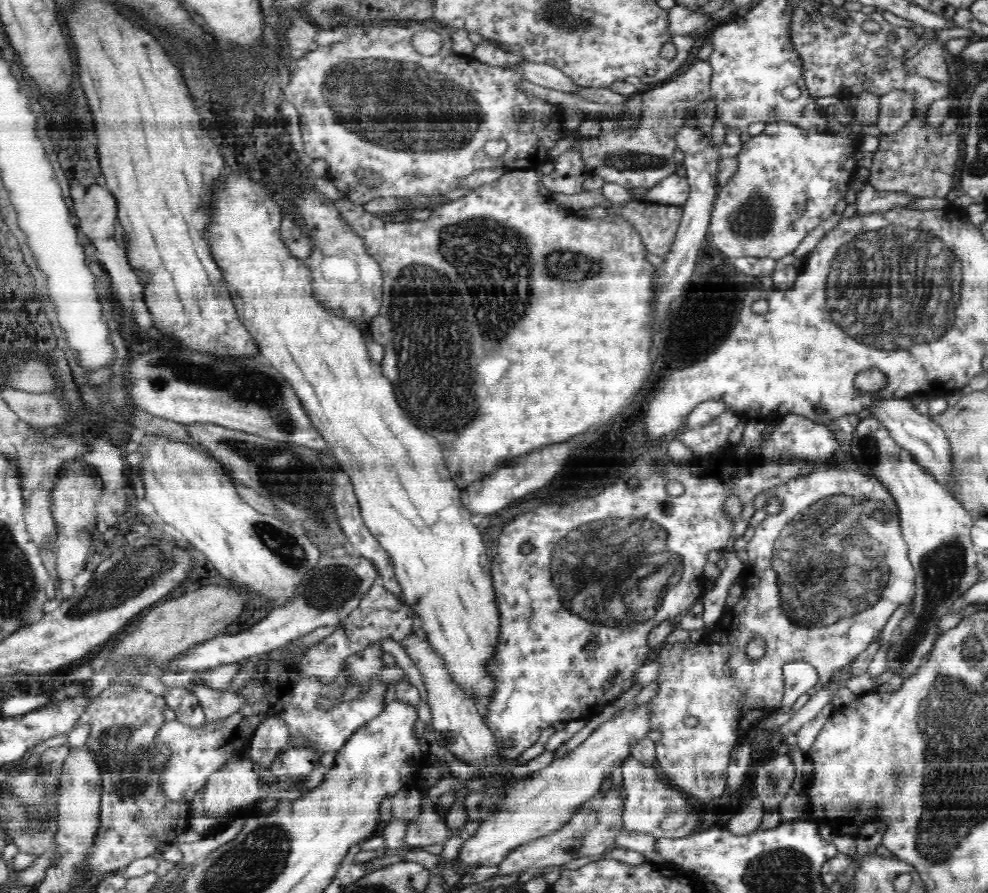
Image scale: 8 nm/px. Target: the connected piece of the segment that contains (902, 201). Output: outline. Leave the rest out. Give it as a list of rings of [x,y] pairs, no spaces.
[[[866,183],[856,194],[858,212],[886,212],[896,205],[906,206],[914,200],[914,196],[906,192],[878,191]]]

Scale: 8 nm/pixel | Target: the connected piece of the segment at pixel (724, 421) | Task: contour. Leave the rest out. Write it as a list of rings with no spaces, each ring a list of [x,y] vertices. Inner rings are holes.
[[[727,410],[703,425],[691,429],[683,428],[682,434],[677,436],[692,451],[711,453],[728,440],[728,434],[738,422],[738,415]]]

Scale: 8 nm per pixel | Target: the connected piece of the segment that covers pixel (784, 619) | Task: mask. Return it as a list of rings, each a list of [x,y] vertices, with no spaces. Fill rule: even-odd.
[[[819,467],[816,472],[808,476],[794,478],[786,484],[780,484],[780,487],[774,488],[774,498],[780,500],[783,504],[782,510],[778,514],[766,515],[764,520],[755,528],[754,537],[745,549],[748,553],[748,563],[739,576],[743,594],[734,604],[728,608],[722,618],[712,626],[712,630],[702,631],[698,636],[693,637],[686,642],[675,642],[673,644],[662,644],[656,653],[650,658],[660,663],[660,670],[656,676],[659,682],[659,690],[654,696],[654,706],[651,709],[652,727],[660,729],[662,739],[655,743],[657,753],[657,764],[655,768],[660,772],[660,776],[669,786],[676,788],[686,794],[689,799],[696,802],[711,801],[722,796],[728,788],[727,771],[732,760],[732,750],[735,745],[745,738],[748,729],[761,719],[766,719],[768,713],[778,709],[783,697],[785,680],[783,677],[783,666],[795,660],[805,660],[817,670],[819,676],[816,686],[813,686],[807,693],[814,696],[819,690],[830,682],[830,677],[836,670],[852,663],[859,654],[862,654],[872,642],[874,642],[880,631],[887,626],[886,621],[892,616],[893,612],[899,608],[905,608],[913,601],[914,596],[914,572],[908,556],[908,545],[902,536],[900,526],[900,516],[896,501],[892,497],[888,488],[884,487],[882,481],[874,475],[868,475],[862,472],[862,469],[844,471],[838,467]],[[754,636],[759,636],[765,640],[766,652],[762,658],[750,661],[744,655],[746,645]],[[687,715],[695,716],[698,724],[689,728],[686,726]]]

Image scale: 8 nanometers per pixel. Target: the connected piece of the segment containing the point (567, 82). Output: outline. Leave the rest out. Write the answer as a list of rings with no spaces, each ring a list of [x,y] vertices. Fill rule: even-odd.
[[[523,63],[520,65],[509,65],[504,68],[516,68],[522,71],[522,75],[534,84],[552,88],[552,90],[572,94],[578,92],[581,86],[574,84],[572,77],[562,72],[562,69],[544,63]]]

